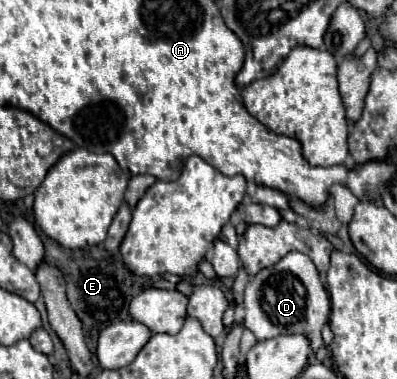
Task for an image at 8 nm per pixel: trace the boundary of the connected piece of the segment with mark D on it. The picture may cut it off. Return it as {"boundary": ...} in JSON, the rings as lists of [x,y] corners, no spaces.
{"boundary":[[[290,252],[274,266],[252,276],[244,292],[244,310],[244,326],[260,342],[282,334],[304,334],[314,353],[324,346],[320,332],[330,316],[330,300],[314,262],[302,252]]]}

